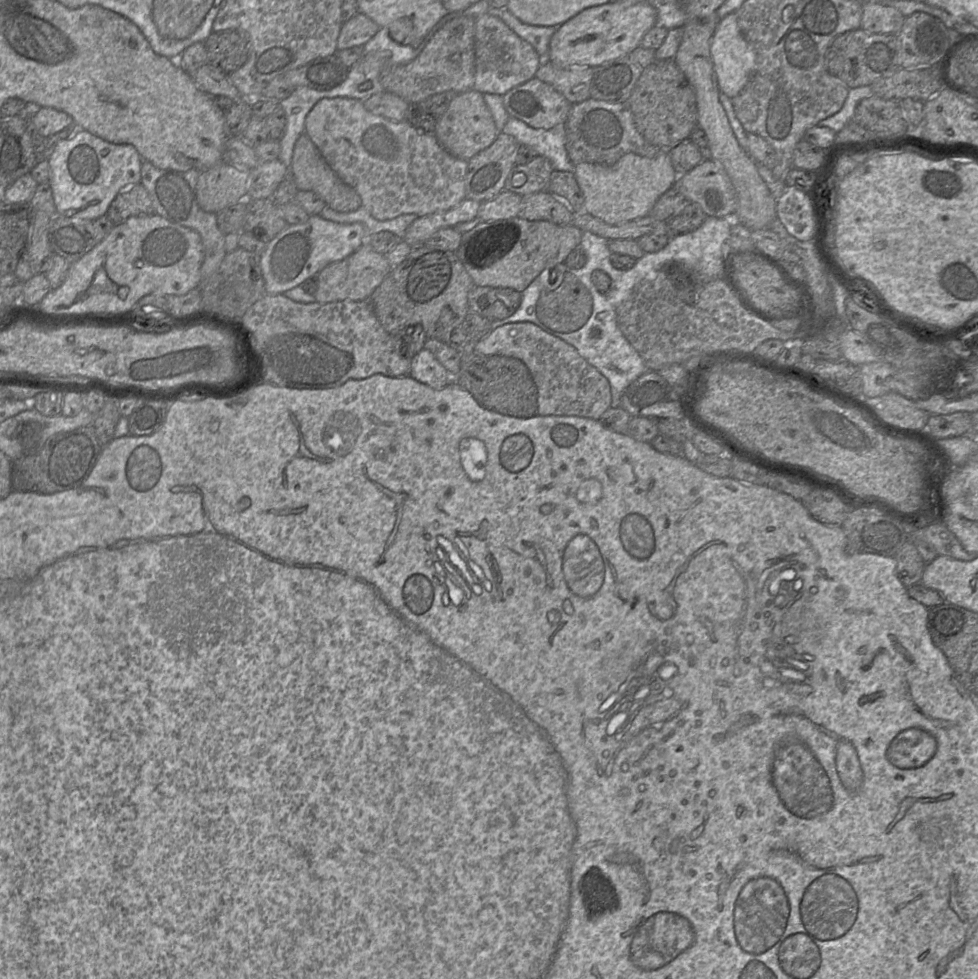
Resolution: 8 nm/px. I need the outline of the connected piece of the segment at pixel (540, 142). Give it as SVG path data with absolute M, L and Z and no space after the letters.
M510 116L502 132L513 136L519 145L529 146L537 155L547 158L555 171L574 171L575 165L565 148L565 123L550 130L536 129Z

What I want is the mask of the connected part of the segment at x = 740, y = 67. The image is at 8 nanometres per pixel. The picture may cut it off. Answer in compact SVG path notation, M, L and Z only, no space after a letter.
M735 13L718 21L710 53L720 92L731 99L736 97L754 72L756 54L744 39Z

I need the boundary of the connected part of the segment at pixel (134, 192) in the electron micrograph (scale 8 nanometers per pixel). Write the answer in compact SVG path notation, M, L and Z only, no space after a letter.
M138 183L122 190L112 201L106 215L118 224L132 216L152 213L152 199L145 187Z

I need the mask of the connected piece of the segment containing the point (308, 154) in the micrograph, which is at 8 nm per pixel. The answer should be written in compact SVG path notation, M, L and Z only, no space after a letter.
M306 133L301 134L294 145L289 169L298 190L316 193L328 207L339 212L350 212L357 210L361 206L359 194L334 173Z

